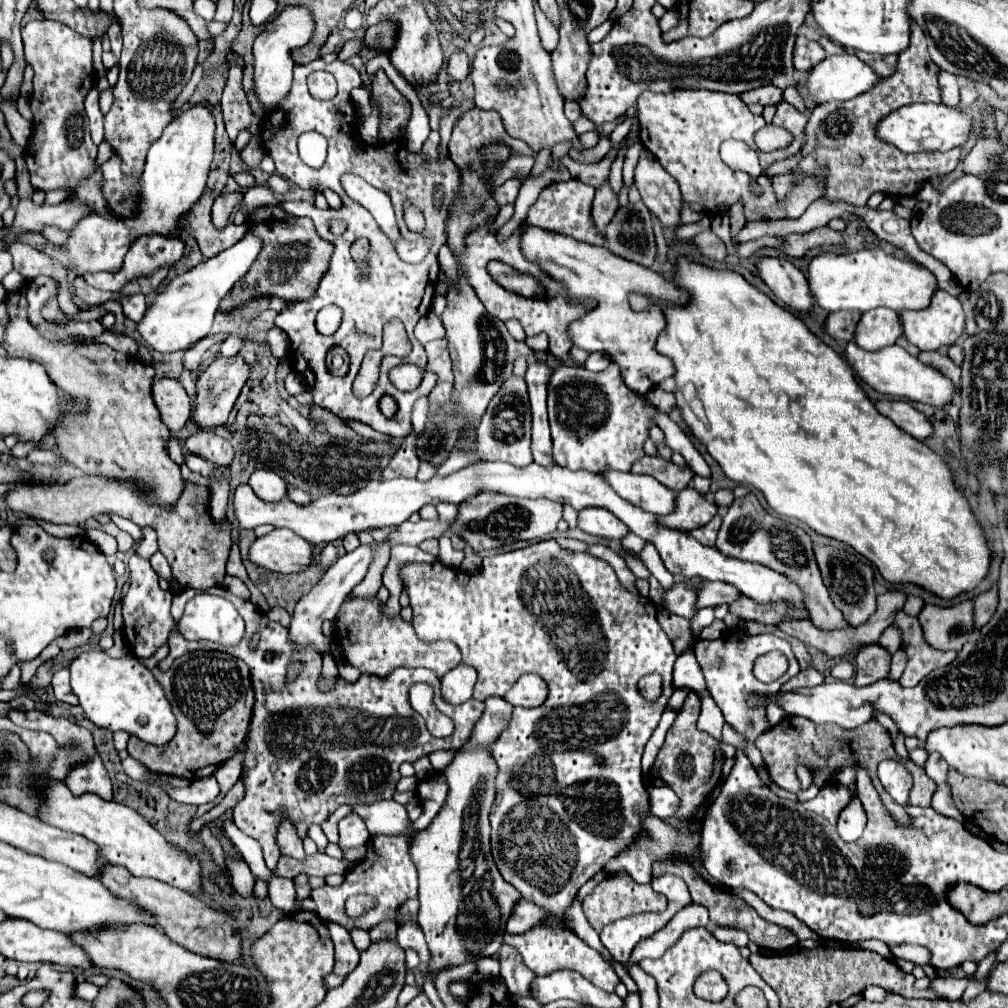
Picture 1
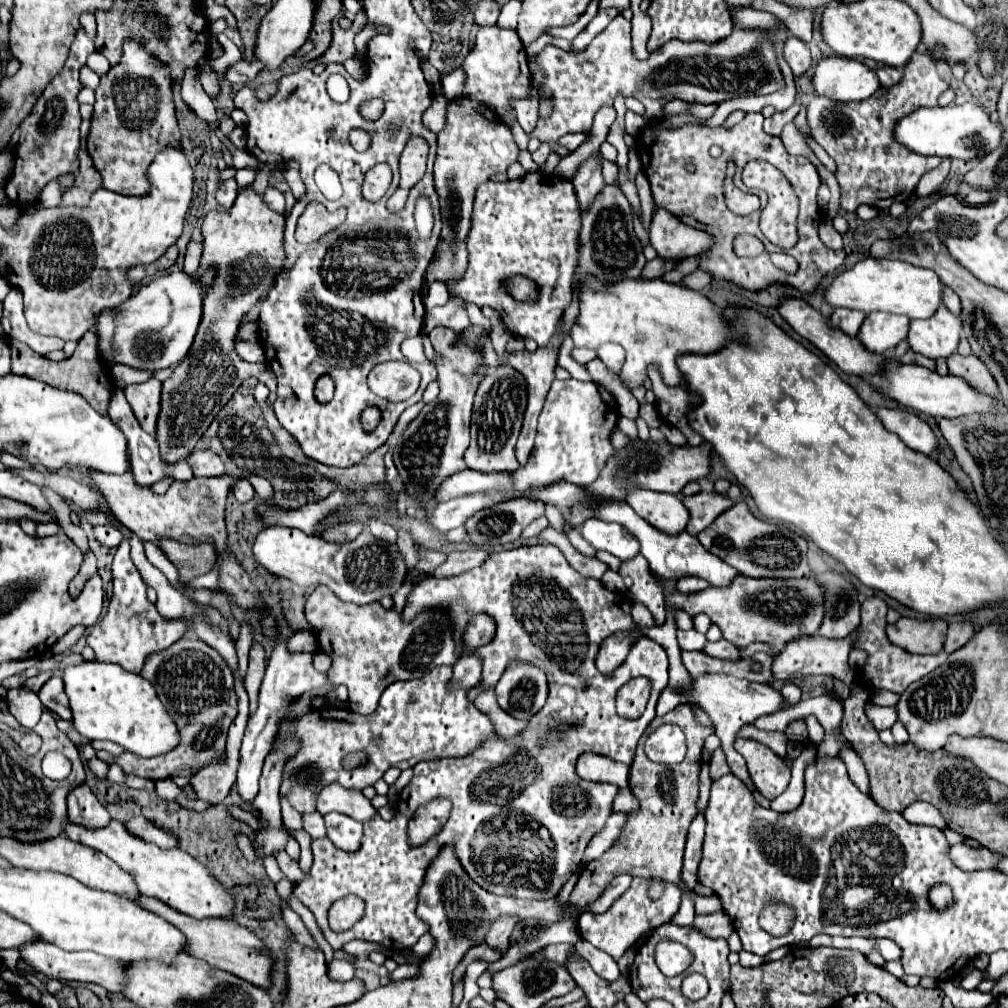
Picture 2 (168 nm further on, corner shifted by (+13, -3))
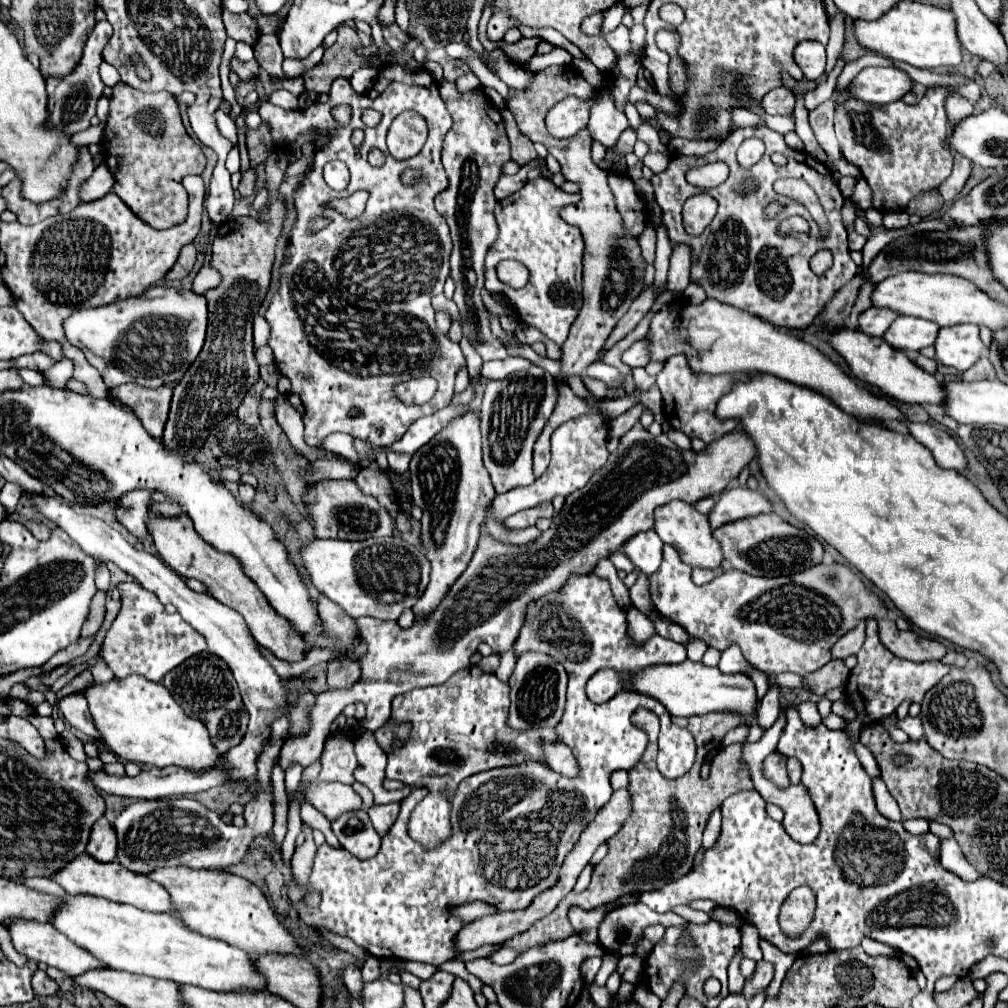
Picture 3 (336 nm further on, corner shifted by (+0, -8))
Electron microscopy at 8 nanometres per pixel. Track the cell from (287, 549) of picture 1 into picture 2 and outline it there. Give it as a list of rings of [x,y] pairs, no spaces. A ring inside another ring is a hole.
[[[266,527],[258,533],[254,545],[252,545],[252,553],[254,559],[272,575],[276,577],[284,577],[290,579],[292,583],[300,585],[300,587],[310,587],[310,585],[328,585],[342,601],[354,601],[354,603],[372,603],[382,599],[384,595],[394,595],[406,575],[406,567],[404,561],[398,553],[396,545],[390,545],[382,539],[376,539],[370,531],[362,531],[354,541],[348,543],[326,543],[322,537],[318,535],[304,535],[302,531],[296,529],[288,529],[288,527]]]

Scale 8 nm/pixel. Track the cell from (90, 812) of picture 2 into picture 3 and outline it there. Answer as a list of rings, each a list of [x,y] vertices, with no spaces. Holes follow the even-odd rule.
[[[105,816],[97,822],[97,826],[93,826],[85,852],[91,858],[95,858],[97,862],[113,862],[115,860],[117,836],[113,836],[113,826],[107,822]]]

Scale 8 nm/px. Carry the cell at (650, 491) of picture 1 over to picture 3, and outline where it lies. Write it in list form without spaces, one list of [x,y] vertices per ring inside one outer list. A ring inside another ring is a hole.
[[[671,502],[665,508],[657,510],[657,518],[655,518],[655,532],[659,534],[659,538],[665,544],[671,544],[681,560],[685,564],[689,564],[691,568],[709,568],[709,570],[717,570],[723,564],[723,552],[721,552],[721,544],[719,540],[713,538],[711,534],[711,526],[705,514],[699,514],[691,504],[685,502]]]

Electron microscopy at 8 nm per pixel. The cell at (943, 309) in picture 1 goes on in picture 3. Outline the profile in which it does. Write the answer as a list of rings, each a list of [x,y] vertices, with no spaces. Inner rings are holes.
[[[973,324],[941,328],[935,342],[935,350],[937,350],[935,360],[955,368],[957,372],[965,372],[979,360],[983,350],[979,328]]]

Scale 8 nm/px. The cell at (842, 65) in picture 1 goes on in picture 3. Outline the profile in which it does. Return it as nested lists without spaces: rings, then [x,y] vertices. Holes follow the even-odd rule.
[[[865,68],[851,84],[851,96],[869,104],[891,104],[911,92],[913,80],[899,68]]]

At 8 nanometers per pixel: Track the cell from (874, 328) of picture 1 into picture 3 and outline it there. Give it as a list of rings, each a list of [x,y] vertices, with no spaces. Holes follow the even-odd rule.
[[[899,316],[891,326],[889,332],[885,332],[885,342],[897,350],[921,350],[927,346],[933,346],[939,334],[939,326],[915,318],[915,316]]]

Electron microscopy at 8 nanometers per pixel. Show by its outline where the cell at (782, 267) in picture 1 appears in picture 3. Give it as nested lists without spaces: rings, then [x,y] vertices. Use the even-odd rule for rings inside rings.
[[[843,328],[839,332],[827,334],[827,340],[847,360],[857,380],[879,388],[889,398],[907,402],[907,404],[933,404],[933,406],[945,404],[947,394],[945,394],[945,384],[941,384],[943,380],[937,378],[935,374],[925,372],[917,364],[913,364],[905,356],[905,352],[891,348],[889,344],[885,344],[883,338],[875,338],[863,332],[853,332],[849,328]]]

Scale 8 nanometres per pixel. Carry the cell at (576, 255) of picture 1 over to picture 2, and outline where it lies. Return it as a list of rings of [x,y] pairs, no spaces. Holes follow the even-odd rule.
[[[584,275],[584,279],[580,281],[580,289],[578,289],[578,299],[580,314],[570,329],[574,347],[586,347],[586,349],[598,351],[600,345],[604,345],[604,343],[622,345],[626,351],[626,361],[624,361],[620,379],[628,391],[634,391],[644,385],[644,381],[648,379],[650,365],[654,365],[660,371],[662,381],[666,385],[678,385],[682,381],[682,375],[674,361],[676,355],[680,355],[680,353],[712,353],[714,349],[718,351],[732,337],[726,327],[726,319],[722,317],[722,311],[716,311],[714,305],[702,293],[692,291],[684,285],[666,283],[662,279],[636,277],[636,279],[622,279],[616,283],[602,283],[594,275]]]

